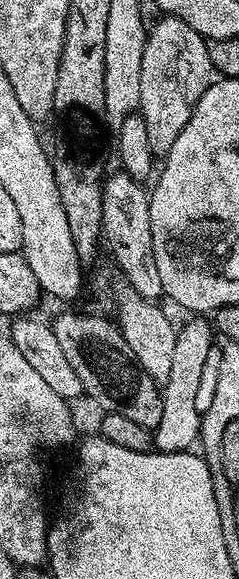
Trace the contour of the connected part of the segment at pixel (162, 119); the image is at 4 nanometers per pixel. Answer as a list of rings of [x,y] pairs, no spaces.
[[[163,16],[148,31],[148,42],[143,50],[143,68],[141,69],[141,104],[139,113],[147,126],[148,143],[154,155],[165,156],[171,144],[187,128],[193,115],[195,104],[199,104],[199,96],[207,92],[210,82],[214,81],[215,71],[211,64],[211,56],[207,56],[207,41],[201,37],[191,24],[183,24],[183,20],[172,16]]]

